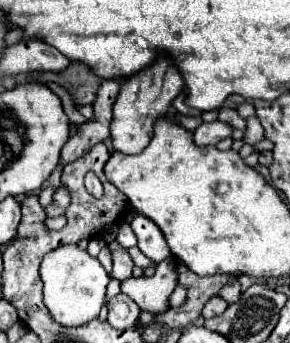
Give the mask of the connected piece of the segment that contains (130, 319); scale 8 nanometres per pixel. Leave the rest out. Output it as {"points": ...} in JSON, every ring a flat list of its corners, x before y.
{"points":[[119,293,117,297,111,299,107,321,113,327,135,327,137,317,139,317,139,307,137,307,137,303,127,299,127,295]]}

